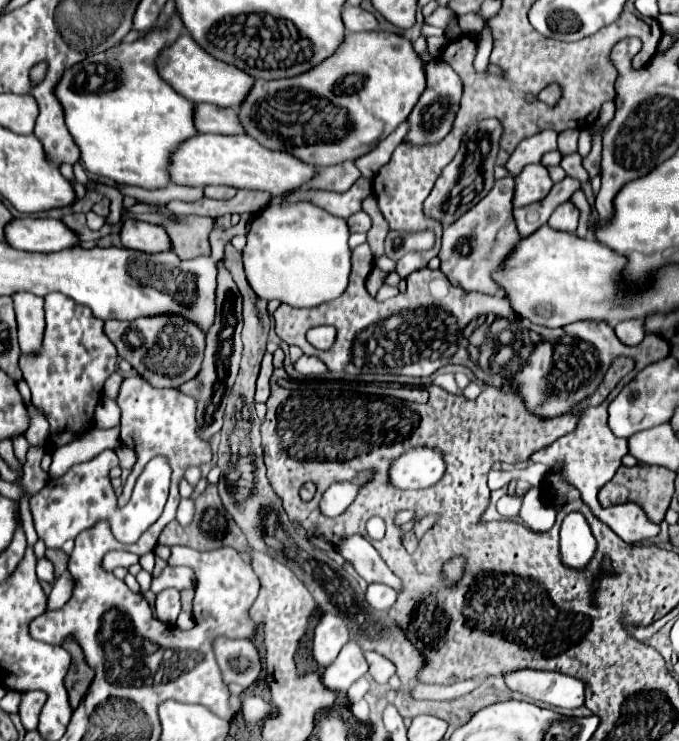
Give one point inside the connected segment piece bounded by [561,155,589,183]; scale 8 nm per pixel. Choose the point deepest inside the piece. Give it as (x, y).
(573, 167)

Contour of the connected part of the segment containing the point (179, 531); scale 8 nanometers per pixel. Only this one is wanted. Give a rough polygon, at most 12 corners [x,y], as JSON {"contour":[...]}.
{"contour":[[217,487],[195,499],[189,527],[171,521],[161,545],[199,551],[247,549],[245,535],[225,511]]}

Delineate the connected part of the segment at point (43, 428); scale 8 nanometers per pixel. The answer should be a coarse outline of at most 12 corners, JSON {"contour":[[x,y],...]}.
{"contour":[[31,409],[25,439],[43,447],[47,441],[47,419]]}

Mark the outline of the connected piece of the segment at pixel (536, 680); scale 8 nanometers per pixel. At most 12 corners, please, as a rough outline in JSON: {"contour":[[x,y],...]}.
{"contour":[[509,671],[505,683],[535,701],[575,709],[585,683],[557,671]]}

